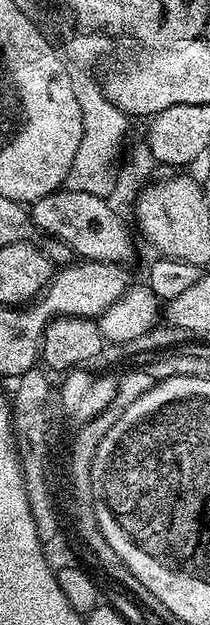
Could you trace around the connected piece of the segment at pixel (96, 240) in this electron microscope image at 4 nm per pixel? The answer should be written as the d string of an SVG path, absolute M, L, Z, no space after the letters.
M57 190L35 201L31 205L30 215L33 225L39 231L41 228L45 237L65 243L77 257L107 264L127 265L128 259L136 252L132 245L132 234L124 225L123 218L108 203L102 196Z

